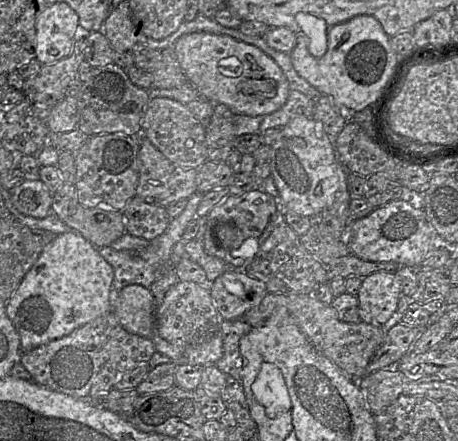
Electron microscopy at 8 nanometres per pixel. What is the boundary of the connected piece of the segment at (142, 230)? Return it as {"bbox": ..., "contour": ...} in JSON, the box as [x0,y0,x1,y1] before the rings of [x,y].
{"bbox":[123,196,171,241],"contour":[[[137,196],[127,203],[123,214],[126,231],[147,241],[162,235],[171,220],[166,208],[148,204]]]}

